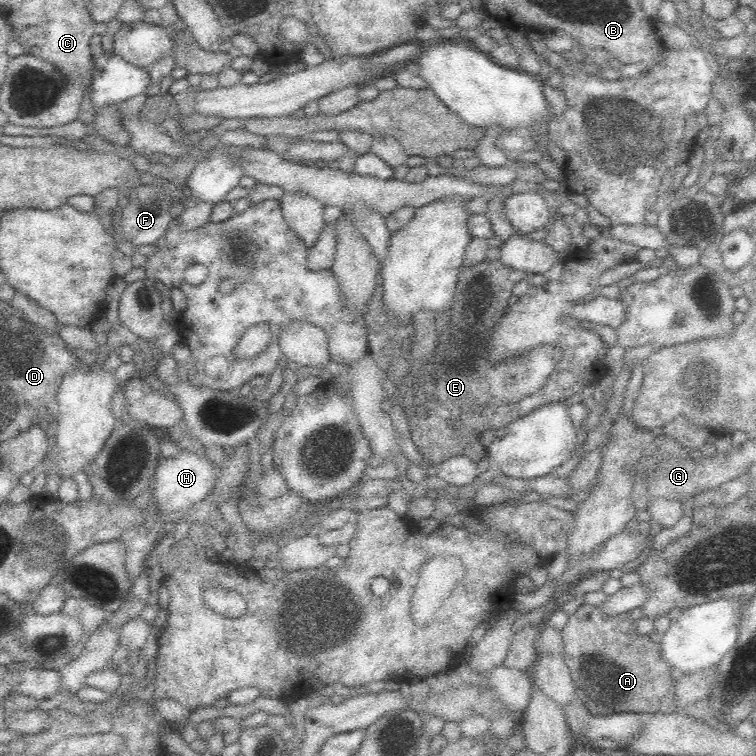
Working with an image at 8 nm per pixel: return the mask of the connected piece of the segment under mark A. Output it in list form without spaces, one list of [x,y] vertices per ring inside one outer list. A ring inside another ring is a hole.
[[[584,602],[568,617],[566,626],[561,628],[562,637],[562,658],[570,669],[573,682],[575,699],[584,703],[584,707],[594,716],[605,716],[619,713],[651,713],[651,714],[673,714],[677,710],[675,698],[675,680],[670,675],[670,665],[660,655],[660,643],[650,640],[649,635],[642,636],[636,631],[636,620],[632,620],[628,612],[617,615],[608,615],[602,611],[600,605],[585,604]]]

